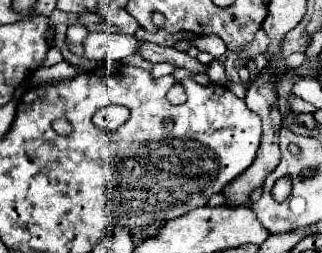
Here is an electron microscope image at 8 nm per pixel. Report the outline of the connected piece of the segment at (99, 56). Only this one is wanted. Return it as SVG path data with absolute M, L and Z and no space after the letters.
M91 32L87 40L83 42L85 46L85 58L89 60L111 60L119 62L127 56L139 54L139 48L145 42L139 40L137 36L129 34L115 34L115 32Z

